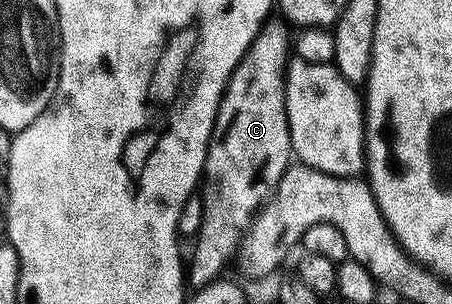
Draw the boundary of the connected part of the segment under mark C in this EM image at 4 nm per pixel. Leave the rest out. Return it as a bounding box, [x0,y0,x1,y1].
[188,18,291,288]

